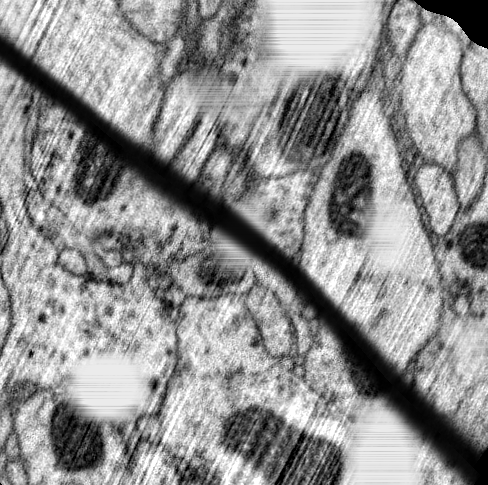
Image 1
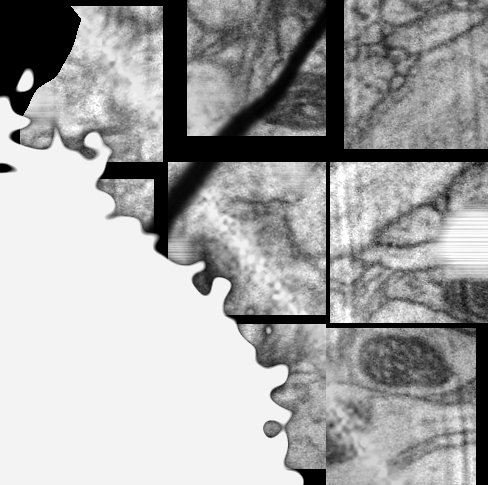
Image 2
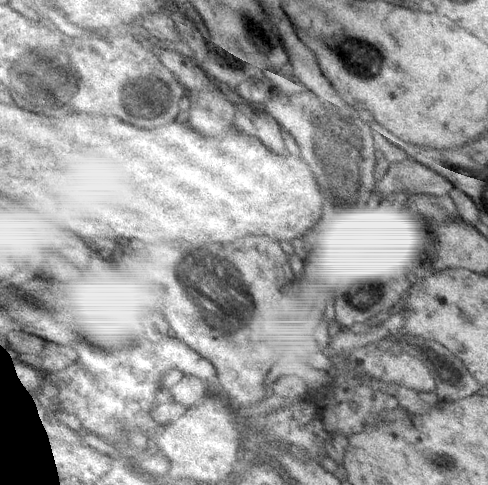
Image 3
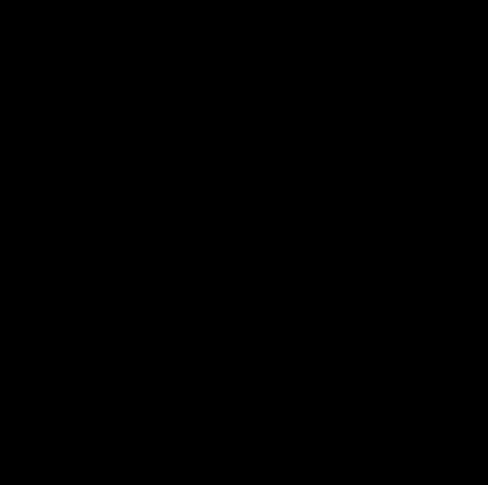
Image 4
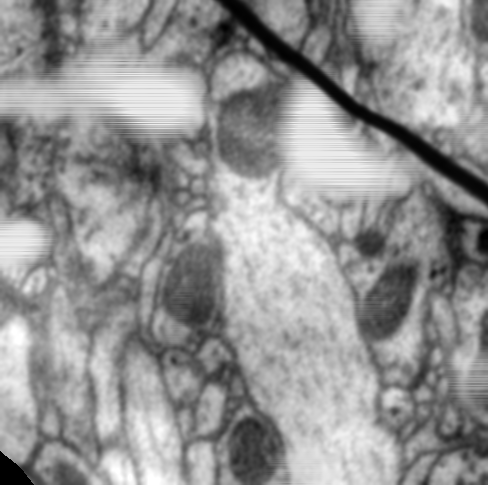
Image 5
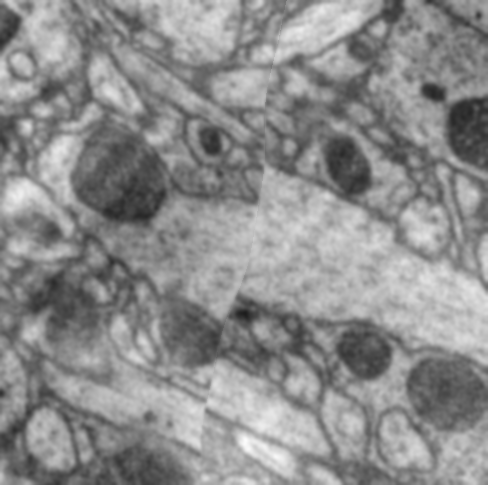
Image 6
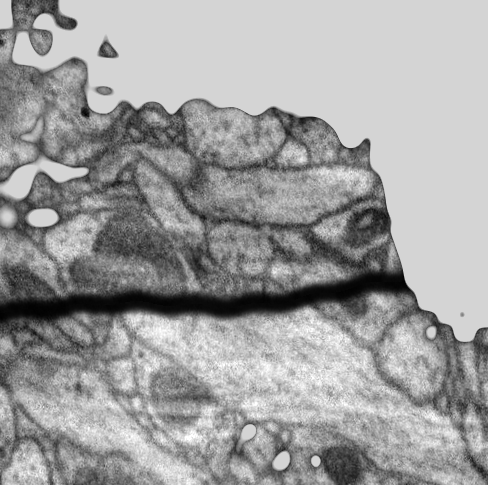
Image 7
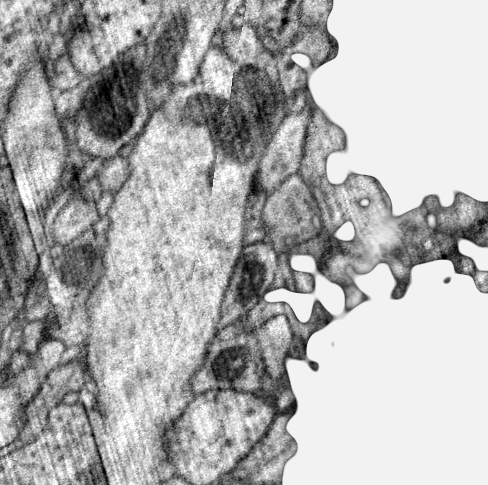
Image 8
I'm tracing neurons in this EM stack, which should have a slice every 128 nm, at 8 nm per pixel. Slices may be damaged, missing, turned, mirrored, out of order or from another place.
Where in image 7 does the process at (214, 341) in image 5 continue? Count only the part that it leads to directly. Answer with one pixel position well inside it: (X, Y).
(257, 445)

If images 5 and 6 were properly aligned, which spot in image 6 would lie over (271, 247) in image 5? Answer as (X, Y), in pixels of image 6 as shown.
(215, 247)

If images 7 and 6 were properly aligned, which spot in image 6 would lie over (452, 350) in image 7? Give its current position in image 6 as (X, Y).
(463, 225)

